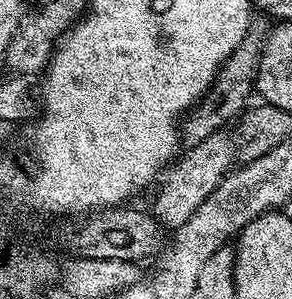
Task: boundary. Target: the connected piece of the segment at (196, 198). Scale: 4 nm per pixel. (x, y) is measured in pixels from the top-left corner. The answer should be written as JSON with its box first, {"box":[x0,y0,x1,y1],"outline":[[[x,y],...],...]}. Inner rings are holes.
{"box":[150,132,234,228],"outline":[[[217,132],[206,136],[202,144],[188,146],[171,163],[167,171],[168,179],[164,183],[163,181],[159,183],[161,186],[156,194],[156,203],[150,206],[157,222],[168,228],[186,224],[186,220],[190,220],[190,216],[198,212],[198,204],[202,204],[202,200],[206,200],[206,196],[210,196],[210,192],[214,192],[214,188],[218,188],[220,181],[230,173],[234,166],[234,142],[226,135],[227,133]]]}

